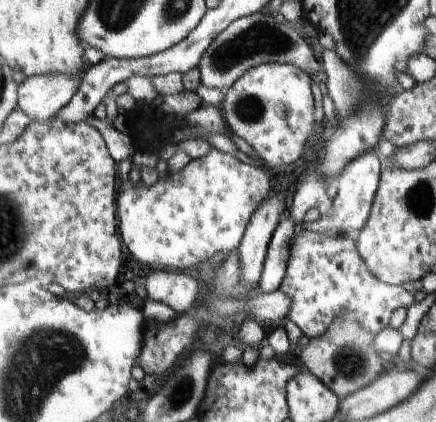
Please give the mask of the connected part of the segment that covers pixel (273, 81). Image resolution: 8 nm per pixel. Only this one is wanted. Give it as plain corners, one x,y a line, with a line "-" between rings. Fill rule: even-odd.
268,63
252,67
237,79
223,96
220,110
229,132
246,140
254,150
255,158
272,172
277,172
278,168
296,163
306,154
306,139
315,126
314,105
312,78
307,72
292,65

